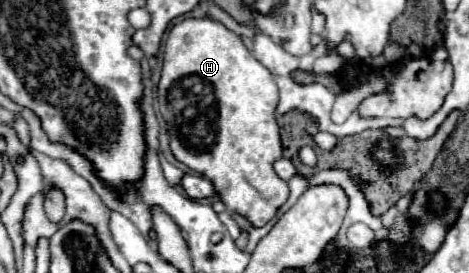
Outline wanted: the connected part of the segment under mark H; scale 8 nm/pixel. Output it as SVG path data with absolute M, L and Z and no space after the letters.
M185 18L175 24L165 40L163 70L159 80L159 110L167 122L169 146L173 156L187 168L213 182L217 196L227 210L241 214L253 228L265 226L287 202L289 186L281 180L273 164L283 156L275 108L279 102L273 74L245 48L241 38L211 18Z

